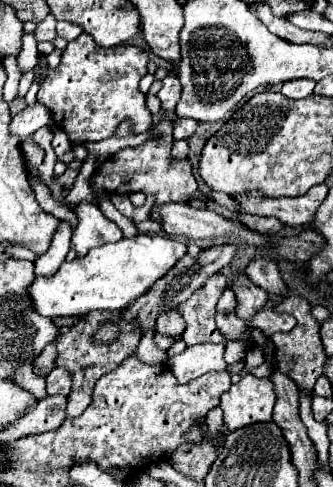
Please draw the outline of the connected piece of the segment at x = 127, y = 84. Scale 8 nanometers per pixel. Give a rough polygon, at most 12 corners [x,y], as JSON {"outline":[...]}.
{"outline":[[83,32],[37,100],[71,140],[153,126],[141,46]]}

